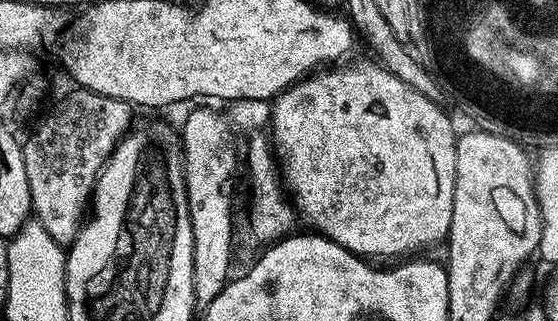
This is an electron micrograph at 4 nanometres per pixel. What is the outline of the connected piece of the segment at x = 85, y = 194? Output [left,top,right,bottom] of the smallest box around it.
[22,87,135,247]

